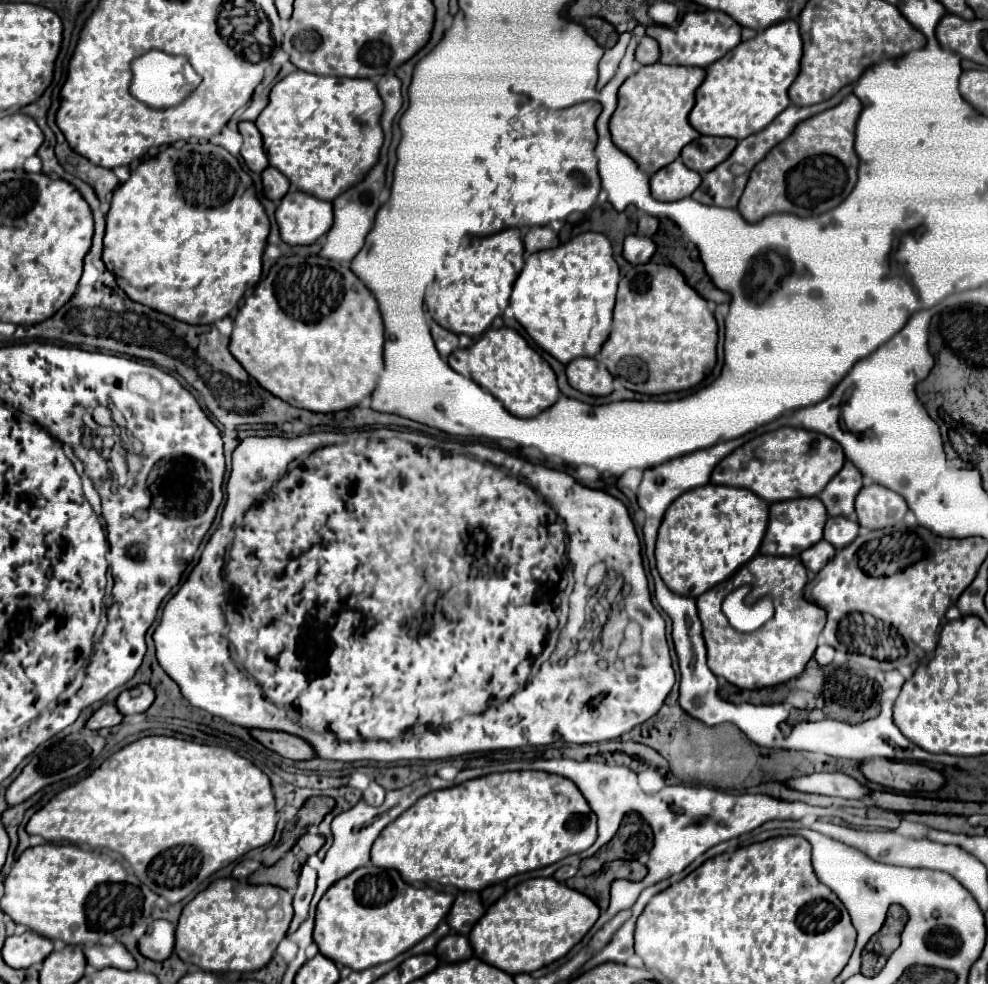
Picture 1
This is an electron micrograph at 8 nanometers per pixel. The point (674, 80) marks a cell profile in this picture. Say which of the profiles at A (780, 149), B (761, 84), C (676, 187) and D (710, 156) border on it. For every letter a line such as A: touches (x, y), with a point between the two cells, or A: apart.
A: apart
B: touches (693, 105)
C: touches (665, 165)
D: touches (686, 145)

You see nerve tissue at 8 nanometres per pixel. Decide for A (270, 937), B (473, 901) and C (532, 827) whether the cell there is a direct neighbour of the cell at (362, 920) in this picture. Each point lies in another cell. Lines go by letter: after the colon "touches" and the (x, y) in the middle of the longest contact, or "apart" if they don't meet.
A: apart
B: touches (450, 907)
C: touches (393, 869)

